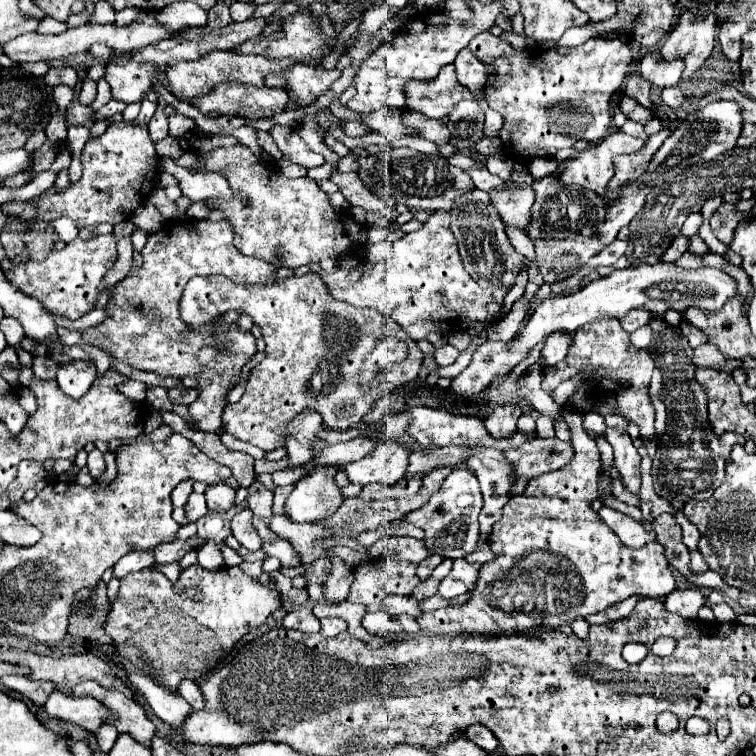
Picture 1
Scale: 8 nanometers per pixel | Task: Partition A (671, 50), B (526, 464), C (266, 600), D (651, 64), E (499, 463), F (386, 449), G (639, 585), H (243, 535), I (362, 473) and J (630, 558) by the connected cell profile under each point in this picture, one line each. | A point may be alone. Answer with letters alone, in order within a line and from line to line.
A
B
C
D
E
F I
G J
H

